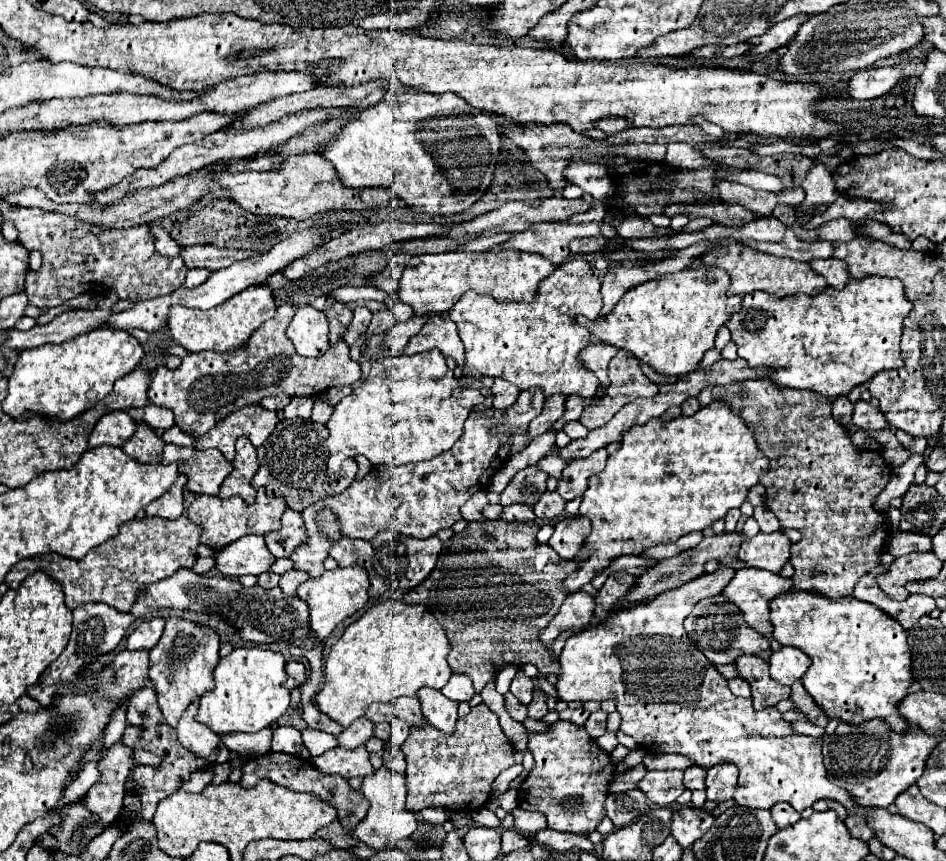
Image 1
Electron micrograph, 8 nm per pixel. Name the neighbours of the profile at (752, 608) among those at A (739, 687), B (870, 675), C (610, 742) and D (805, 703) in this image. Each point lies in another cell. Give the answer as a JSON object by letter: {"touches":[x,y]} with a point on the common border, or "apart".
{"A":"apart","B":{"touches":[769,610]},"C":"apart","D":"apart"}

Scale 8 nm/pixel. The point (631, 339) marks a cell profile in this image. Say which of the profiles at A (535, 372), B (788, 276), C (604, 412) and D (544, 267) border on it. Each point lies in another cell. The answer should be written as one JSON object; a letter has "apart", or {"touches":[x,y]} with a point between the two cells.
{"A":{"touches":[589,330]},"B":{"touches":[728,275]},"C":{"touches":[630,353]},"D":"apart"}

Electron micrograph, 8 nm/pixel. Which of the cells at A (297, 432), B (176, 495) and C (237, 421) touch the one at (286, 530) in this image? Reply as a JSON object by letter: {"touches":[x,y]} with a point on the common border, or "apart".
{"A":{"touches":[293,509]},"B":"apart","C":"apart"}

